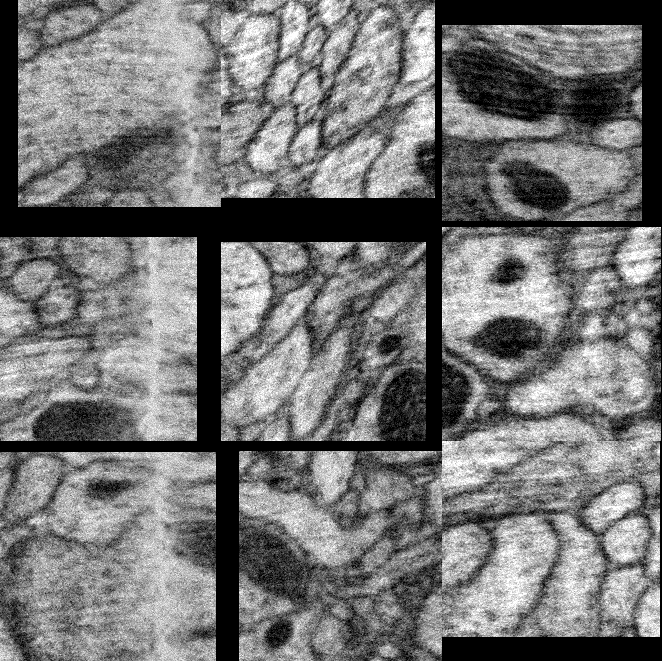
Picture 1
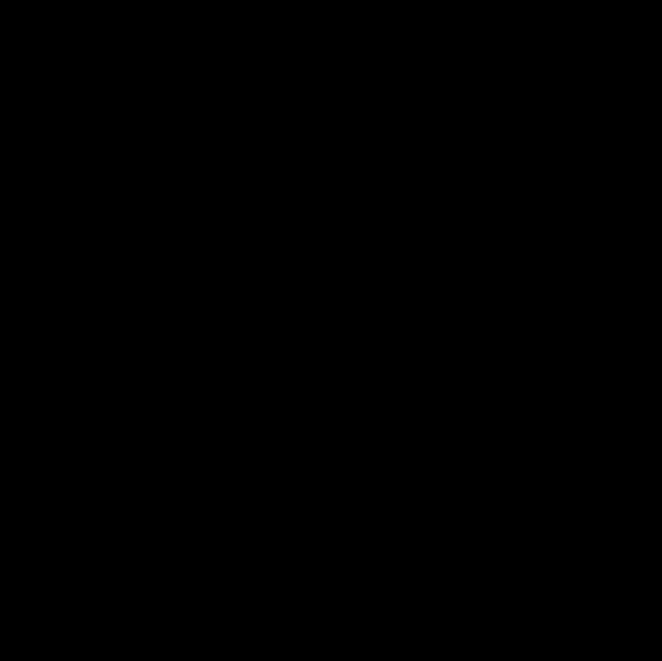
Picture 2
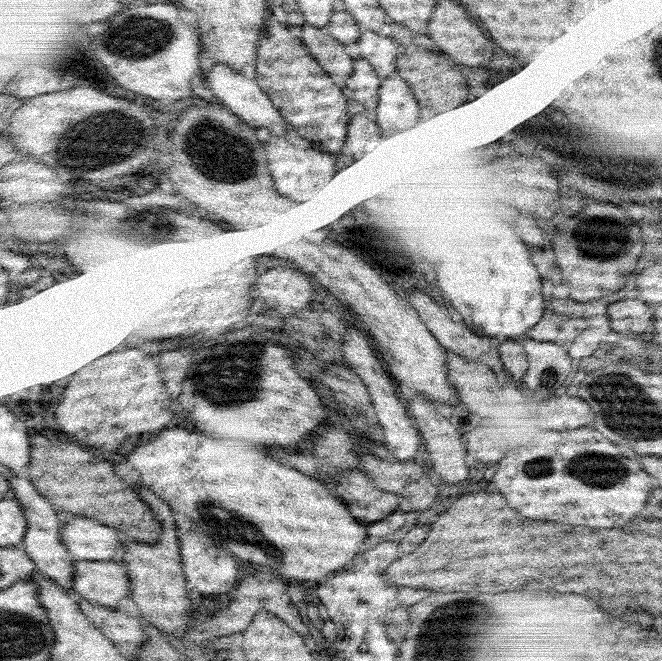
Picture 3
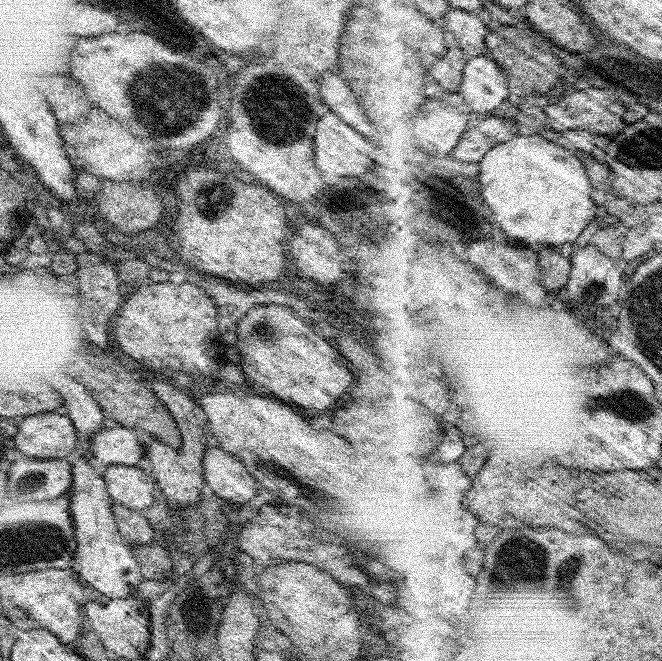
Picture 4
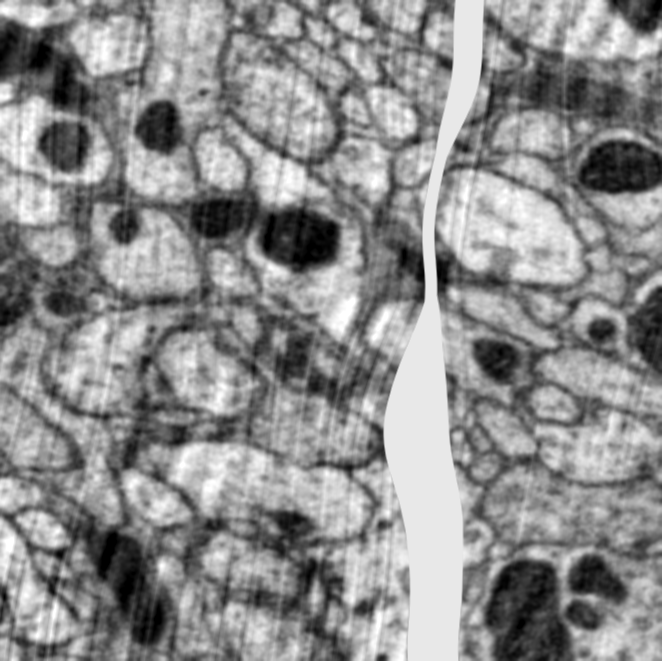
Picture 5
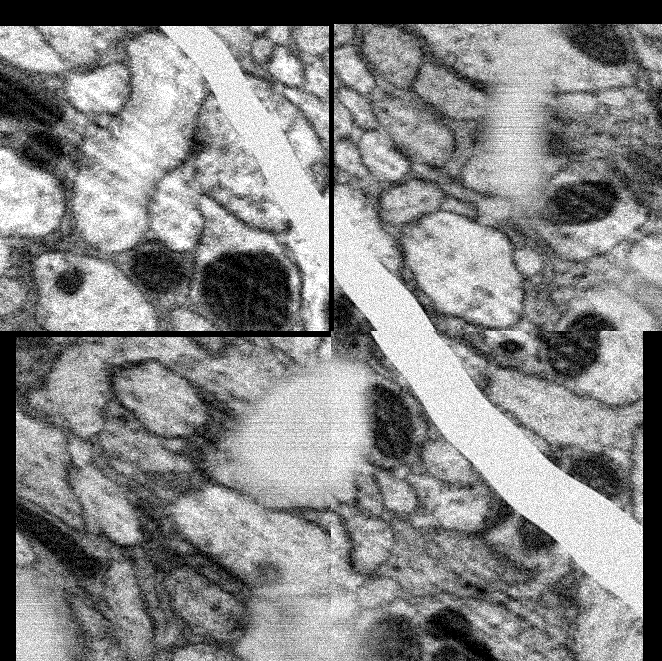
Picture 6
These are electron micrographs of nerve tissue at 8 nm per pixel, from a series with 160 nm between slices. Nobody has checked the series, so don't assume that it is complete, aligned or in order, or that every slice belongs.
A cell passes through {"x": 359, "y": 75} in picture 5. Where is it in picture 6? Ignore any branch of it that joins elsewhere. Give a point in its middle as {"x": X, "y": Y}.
{"x": 360, "y": 106}

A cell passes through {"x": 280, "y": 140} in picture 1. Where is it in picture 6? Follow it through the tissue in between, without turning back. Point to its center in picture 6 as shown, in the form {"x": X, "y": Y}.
{"x": 381, "y": 158}

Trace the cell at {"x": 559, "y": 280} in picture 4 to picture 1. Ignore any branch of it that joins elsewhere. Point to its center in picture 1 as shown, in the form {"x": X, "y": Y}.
{"x": 180, "y": 377}

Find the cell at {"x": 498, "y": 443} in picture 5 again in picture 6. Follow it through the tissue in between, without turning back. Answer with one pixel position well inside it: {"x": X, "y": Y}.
{"x": 398, "y": 497}

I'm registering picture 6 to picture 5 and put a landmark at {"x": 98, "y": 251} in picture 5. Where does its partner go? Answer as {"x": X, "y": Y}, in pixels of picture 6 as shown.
{"x": 42, "y": 305}

